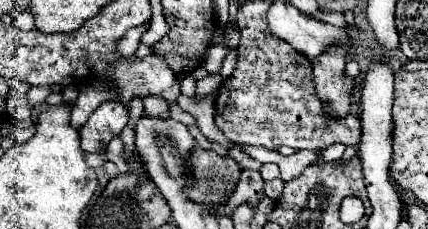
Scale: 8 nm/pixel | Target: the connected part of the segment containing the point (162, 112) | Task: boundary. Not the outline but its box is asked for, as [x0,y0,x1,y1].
[143,96,169,118]

